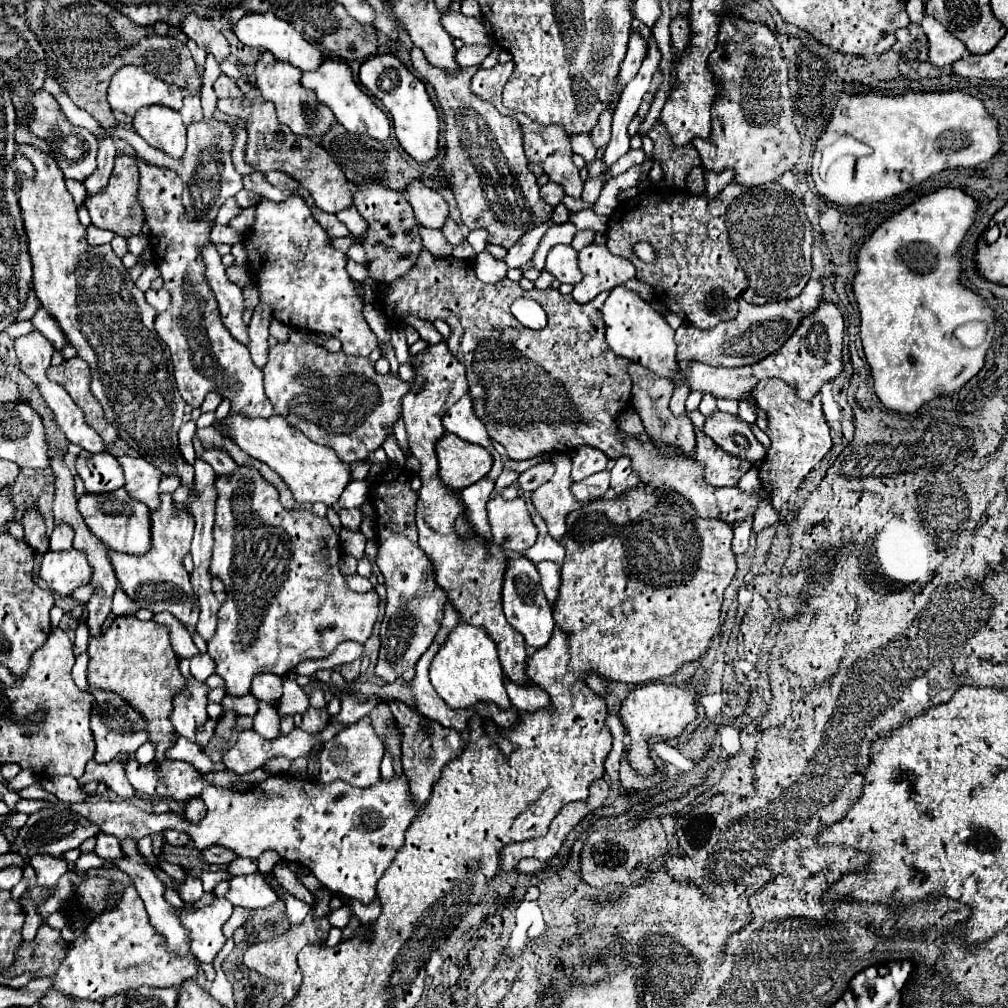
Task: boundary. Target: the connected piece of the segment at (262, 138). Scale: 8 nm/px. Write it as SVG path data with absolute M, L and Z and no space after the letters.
M243 97L243 99L217 99L217 109L221 113L227 115L235 115L239 119L243 119L247 123L247 149L245 149L245 161L249 165L253 165L257 171L267 173L271 169L289 173L291 177L295 177L299 181L299 185L303 189L307 189L311 193L311 197L315 199L315 205L327 213L339 213L347 207L351 207L351 187L347 177L343 177L343 171L337 167L337 163L331 159L331 155L317 145L315 141L307 139L307 137L297 137L289 131L289 127L283 127L283 123L279 123L275 107L271 101L263 99L263 97Z

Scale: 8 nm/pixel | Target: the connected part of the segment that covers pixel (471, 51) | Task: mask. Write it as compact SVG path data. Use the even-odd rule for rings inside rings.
M465 45L463 49L457 51L457 63L461 67L471 67L471 65L481 65L481 61L493 51L493 45Z

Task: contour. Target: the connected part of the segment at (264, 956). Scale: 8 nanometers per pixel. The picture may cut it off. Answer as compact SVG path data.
M313 911L305 917L305 921L297 927L291 927L287 933L283 935L277 935L269 941L261 941L261 943L255 943L251 945L247 951L245 951L245 957L243 957L243 965L247 965L249 969L277 981L277 983L289 983L293 985L293 989L297 991L301 987L301 971L299 971L299 965L297 965L297 953L305 947L305 945L325 945L327 941L327 935L329 935L329 921L327 917L321 917L321 919L315 919L313 917Z

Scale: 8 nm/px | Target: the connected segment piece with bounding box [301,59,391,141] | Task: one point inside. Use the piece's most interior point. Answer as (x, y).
(332, 83)

